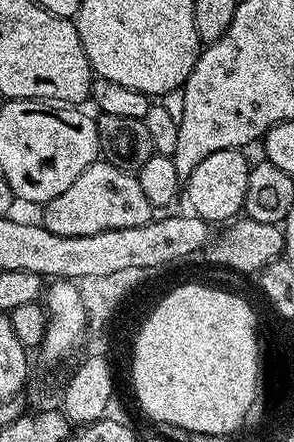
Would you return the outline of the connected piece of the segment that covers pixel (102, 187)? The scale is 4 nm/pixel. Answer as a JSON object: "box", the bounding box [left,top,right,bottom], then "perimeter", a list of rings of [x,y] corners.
{"box":[41,160,152,236],"perimeter":[[[96,160],[60,196],[41,207],[41,225],[56,236],[92,236],[109,230],[136,228],[152,221],[148,196],[140,189],[137,177],[129,170],[105,160]]]}

